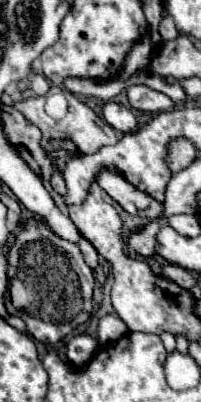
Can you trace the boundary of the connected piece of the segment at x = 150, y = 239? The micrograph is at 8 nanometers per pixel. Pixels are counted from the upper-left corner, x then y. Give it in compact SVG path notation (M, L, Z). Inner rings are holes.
M152 220L140 232L130 234L128 248L134 254L140 254L140 256L152 256L152 254L156 254L154 252L154 244L156 244L156 234L158 234L160 228L162 228L162 220Z

